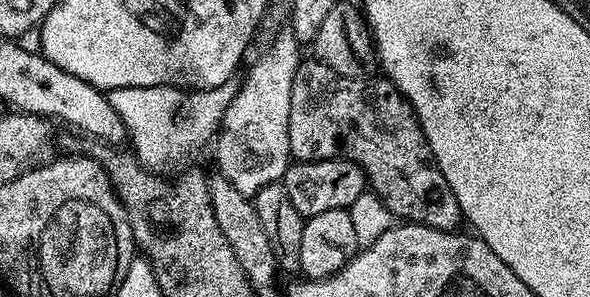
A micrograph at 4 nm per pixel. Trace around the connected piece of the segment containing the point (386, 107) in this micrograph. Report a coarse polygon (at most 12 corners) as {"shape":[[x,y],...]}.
{"shape":[[301,61],[289,155],[360,163],[408,224],[460,206],[401,99]]}

